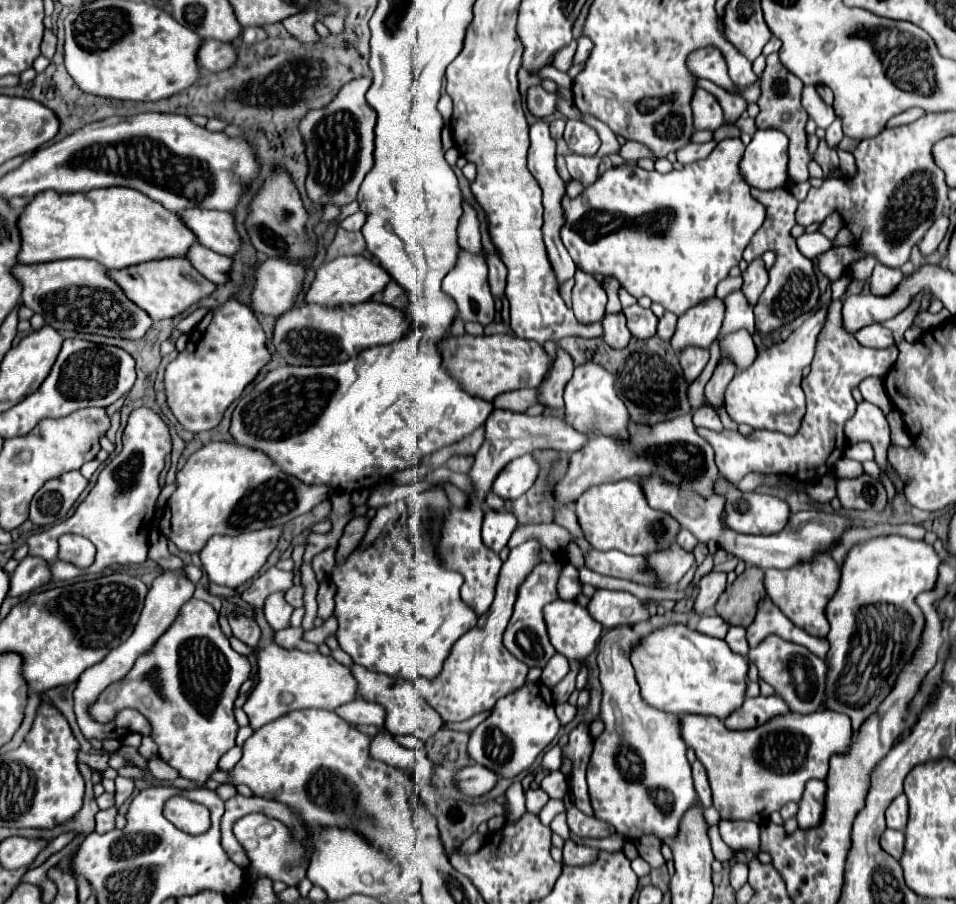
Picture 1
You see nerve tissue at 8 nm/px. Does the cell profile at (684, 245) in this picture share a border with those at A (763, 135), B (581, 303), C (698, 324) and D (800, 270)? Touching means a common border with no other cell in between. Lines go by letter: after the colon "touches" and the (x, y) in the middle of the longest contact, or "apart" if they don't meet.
A: touches (739, 171)
B: touches (586, 272)
C: touches (696, 304)
D: touches (761, 223)

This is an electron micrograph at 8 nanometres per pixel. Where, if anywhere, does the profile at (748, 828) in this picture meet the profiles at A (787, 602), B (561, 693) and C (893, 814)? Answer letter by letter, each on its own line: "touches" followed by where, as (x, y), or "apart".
A: apart
B: apart
C: apart

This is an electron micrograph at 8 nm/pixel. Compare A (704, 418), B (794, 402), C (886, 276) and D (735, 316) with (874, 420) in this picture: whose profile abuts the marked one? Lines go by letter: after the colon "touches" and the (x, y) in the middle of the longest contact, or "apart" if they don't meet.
A: apart
B: apart
C: apart
D: apart

